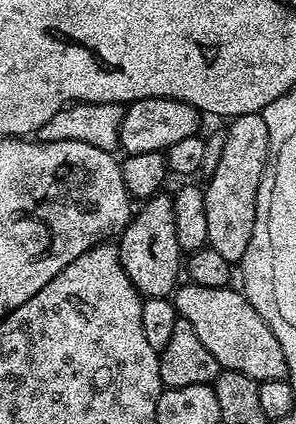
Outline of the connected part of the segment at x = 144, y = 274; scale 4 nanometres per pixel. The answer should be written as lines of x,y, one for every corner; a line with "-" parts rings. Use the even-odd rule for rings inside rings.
161,192
143,203
133,213
127,226
118,235
122,268
130,276
130,284
144,298
166,298
177,289
182,278
182,251
174,232
174,204

